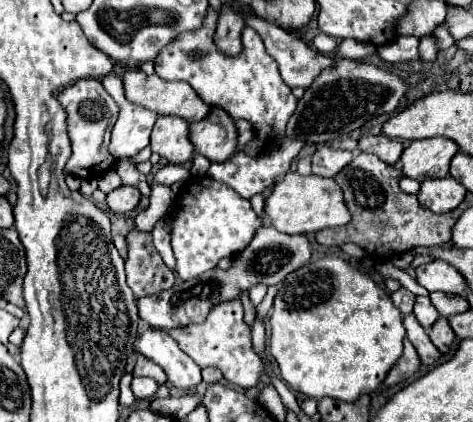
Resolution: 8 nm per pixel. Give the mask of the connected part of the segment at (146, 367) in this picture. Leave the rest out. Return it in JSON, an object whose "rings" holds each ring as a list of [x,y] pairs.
{"rings":[[[139,356],[137,358],[137,364],[135,364],[135,370],[133,370],[133,376],[149,376],[149,378],[155,378],[157,384],[165,384],[167,382],[167,376],[165,372],[151,360],[147,360],[145,356]]]}

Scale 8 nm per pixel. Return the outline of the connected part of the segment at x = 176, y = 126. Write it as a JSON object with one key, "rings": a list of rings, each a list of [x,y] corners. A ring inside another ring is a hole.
{"rings":[[[159,116],[151,132],[151,150],[171,164],[187,164],[193,158],[189,122],[179,116]]]}

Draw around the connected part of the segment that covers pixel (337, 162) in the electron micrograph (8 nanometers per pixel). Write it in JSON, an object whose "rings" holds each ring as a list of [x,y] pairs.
{"rings":[[[317,148],[313,154],[313,174],[333,178],[353,158],[353,152],[341,148]]]}

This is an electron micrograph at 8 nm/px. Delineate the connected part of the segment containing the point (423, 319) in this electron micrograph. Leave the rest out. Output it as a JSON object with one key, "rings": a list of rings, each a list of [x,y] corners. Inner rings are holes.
{"rings":[[[417,296],[413,312],[415,312],[415,318],[419,320],[419,324],[425,330],[429,330],[437,322],[437,318],[439,318],[439,312],[435,310],[435,306],[431,304],[431,300],[427,296]]]}

